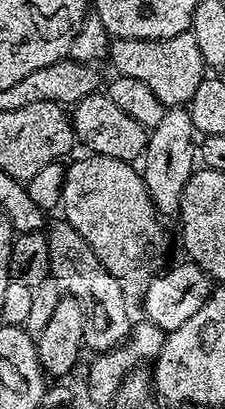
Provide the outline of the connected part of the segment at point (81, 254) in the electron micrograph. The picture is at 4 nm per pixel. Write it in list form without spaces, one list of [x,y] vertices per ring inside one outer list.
[[[56,218],[45,228],[47,245],[49,246],[49,262],[51,263],[51,276],[59,284],[60,293],[71,296],[81,302],[81,310],[85,314],[85,334],[83,343],[92,353],[108,352],[123,343],[131,333],[133,317],[127,309],[127,296],[123,293],[124,281],[113,278],[105,266],[93,254],[89,242],[73,230],[69,221]]]

